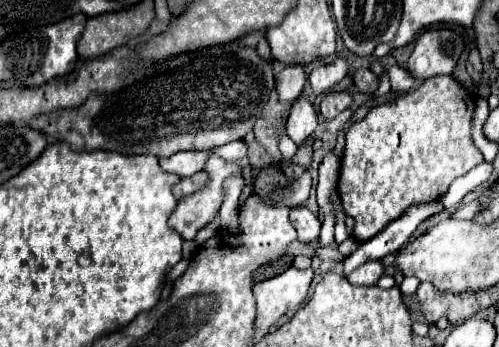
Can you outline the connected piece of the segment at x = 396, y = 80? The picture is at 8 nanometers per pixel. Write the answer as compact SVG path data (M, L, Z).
M394 65L388 69L388 77L390 77L390 87L394 93L406 93L414 87L414 79L408 75L408 71L404 71L402 67Z

